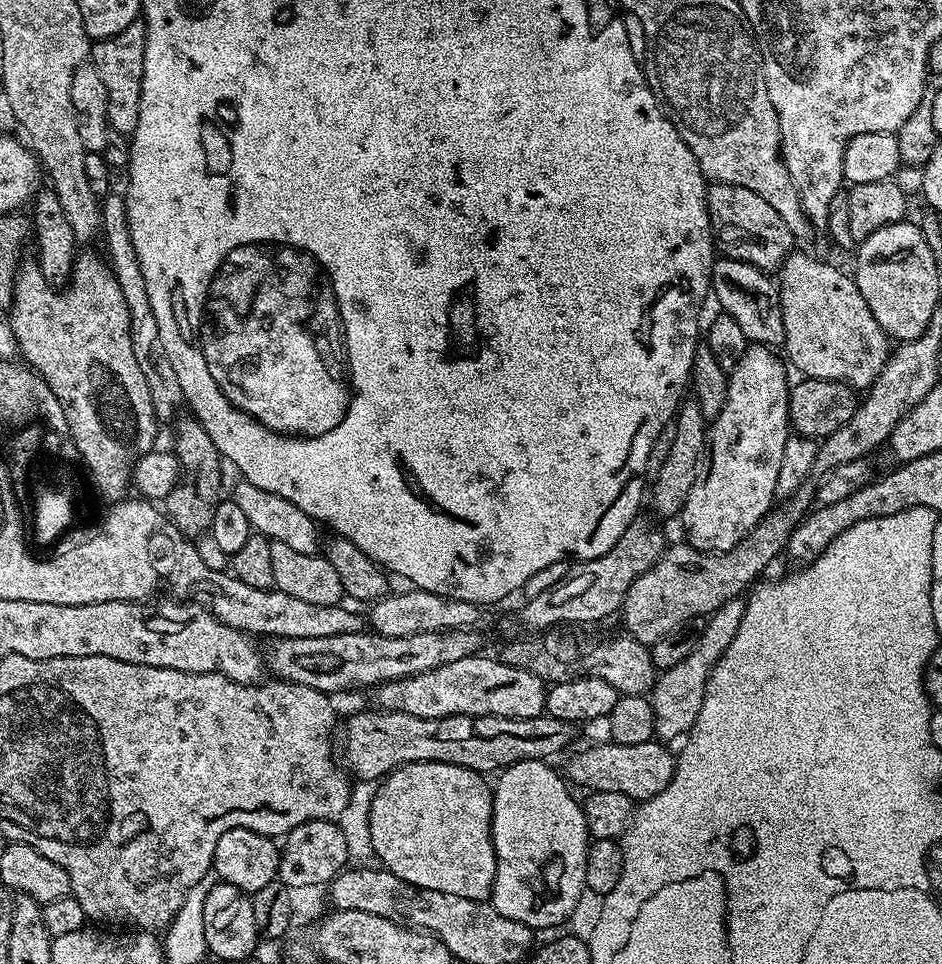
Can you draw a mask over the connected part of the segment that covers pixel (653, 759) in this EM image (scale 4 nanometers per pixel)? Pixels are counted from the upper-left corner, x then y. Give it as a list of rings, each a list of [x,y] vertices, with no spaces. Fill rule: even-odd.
[[[656,738],[650,742],[638,742],[638,746],[622,746],[611,742],[596,744],[569,758],[567,779],[577,789],[588,788],[589,793],[617,792],[626,794],[634,802],[643,802],[654,798],[654,794],[662,794],[662,790],[670,786],[670,778],[674,778],[676,756],[668,748],[671,747]]]

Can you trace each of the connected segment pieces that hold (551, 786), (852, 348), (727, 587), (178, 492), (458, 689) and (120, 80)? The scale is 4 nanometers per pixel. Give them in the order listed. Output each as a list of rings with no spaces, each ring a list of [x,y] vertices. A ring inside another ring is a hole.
[[[518,760],[499,773],[500,781],[494,784],[492,793],[492,841],[494,842],[494,854],[496,855],[496,873],[494,874],[494,886],[492,887],[490,903],[492,907],[498,910],[498,914],[502,914],[506,918],[514,918],[514,922],[522,922],[533,930],[552,928],[555,924],[562,923],[575,910],[580,895],[585,895],[586,892],[584,879],[586,878],[586,854],[588,853],[590,837],[586,826],[586,818],[584,817],[584,809],[581,801],[579,799],[576,801],[572,797],[573,789],[565,783],[562,776],[562,781],[560,781],[559,774],[550,765],[551,763],[543,760]]]
[[[794,250],[778,269],[778,287],[787,363],[809,380],[837,380],[857,390],[871,388],[890,355],[890,337],[870,314],[855,279],[824,260]]]
[[[804,483],[791,499],[763,516],[747,538],[729,552],[700,552],[687,542],[676,544],[673,548],[672,545],[665,547],[658,562],[654,562],[654,566],[650,566],[650,570],[646,570],[646,574],[630,586],[622,609],[623,631],[638,642],[651,646],[658,642],[658,638],[685,627],[689,622],[696,622],[692,620],[699,616],[711,616],[723,604],[730,602],[730,598],[751,589],[771,566],[772,559],[787,549],[790,534],[804,519],[813,500],[813,485]]]
[[[184,414],[175,421],[176,445],[174,451],[182,469],[180,482],[168,497],[162,501],[163,511],[175,524],[185,538],[199,538],[207,533],[210,518],[214,518],[214,510],[220,505],[220,451],[210,442],[210,434],[196,421],[191,414]],[[185,415],[185,416],[184,416]],[[184,416],[184,417],[183,417]]]
[[[485,654],[458,658],[447,666],[438,666],[422,674],[401,680],[387,680],[375,689],[377,709],[405,712],[418,718],[444,720],[448,716],[488,716],[487,718],[534,718],[545,715],[544,703],[548,688],[535,671],[505,664],[503,659],[491,660]]]
[[[137,18],[122,33],[108,39],[95,41],[90,48],[90,62],[101,75],[107,92],[107,120],[113,133],[130,136],[138,124],[141,106],[141,80],[145,66],[146,34],[145,22]]]

